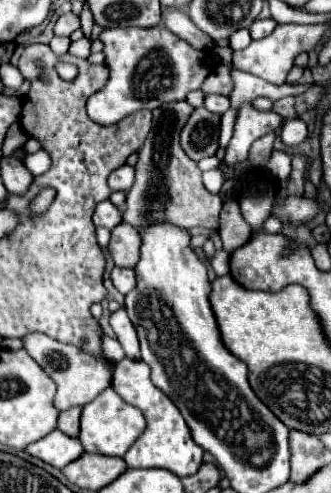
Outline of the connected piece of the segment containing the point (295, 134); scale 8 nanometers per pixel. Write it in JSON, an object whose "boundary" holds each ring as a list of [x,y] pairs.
{"boundary":[[[296,118],[296,120],[288,120],[288,122],[284,122],[282,124],[282,128],[280,128],[280,138],[282,138],[282,142],[286,144],[286,146],[298,146],[298,144],[302,144],[302,140],[306,140],[308,138],[308,128],[307,125],[300,120],[300,118]]]}

